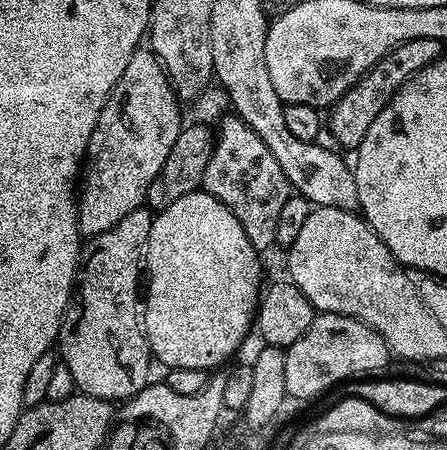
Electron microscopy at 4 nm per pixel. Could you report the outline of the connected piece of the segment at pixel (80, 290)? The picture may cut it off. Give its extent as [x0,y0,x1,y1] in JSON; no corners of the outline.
[55,208,154,403]

